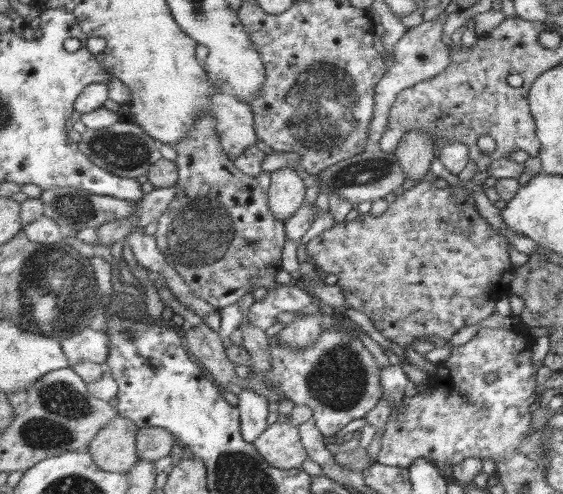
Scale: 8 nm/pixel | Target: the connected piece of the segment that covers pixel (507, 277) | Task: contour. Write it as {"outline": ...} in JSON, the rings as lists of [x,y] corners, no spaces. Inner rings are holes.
{"outline":[[[428,180],[421,181],[411,189],[405,190],[402,195],[398,195],[397,199],[389,203],[388,209],[380,216],[360,213],[353,221],[344,221],[326,229],[307,244],[308,255],[314,258],[315,265],[322,273],[338,275],[339,286],[345,290],[347,305],[364,313],[374,323],[374,328],[388,341],[400,345],[402,349],[412,348],[412,343],[416,339],[430,343],[432,337],[438,337],[449,342],[460,328],[476,325],[494,314],[496,312],[494,306],[501,297],[510,295],[509,286],[515,279],[516,268],[510,261],[507,238],[496,233],[486,219],[480,215],[470,193],[469,189],[462,187],[438,188]]]}

